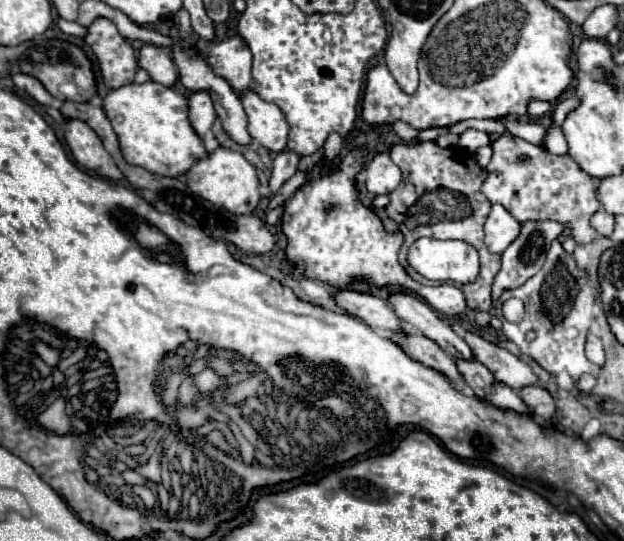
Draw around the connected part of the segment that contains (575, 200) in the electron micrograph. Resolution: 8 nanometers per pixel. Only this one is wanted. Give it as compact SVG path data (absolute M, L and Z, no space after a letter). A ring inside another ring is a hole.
M508 130L492 142L492 148L494 156L486 166L488 178L482 184L482 192L492 204L502 204L520 224L530 220L556 220L562 226L572 228L572 236L578 244L594 240L596 232L590 226L590 216L600 208L600 202L596 200L598 178L586 174L568 154L550 154L546 148L526 142ZM520 156L528 156L528 162L520 162Z

